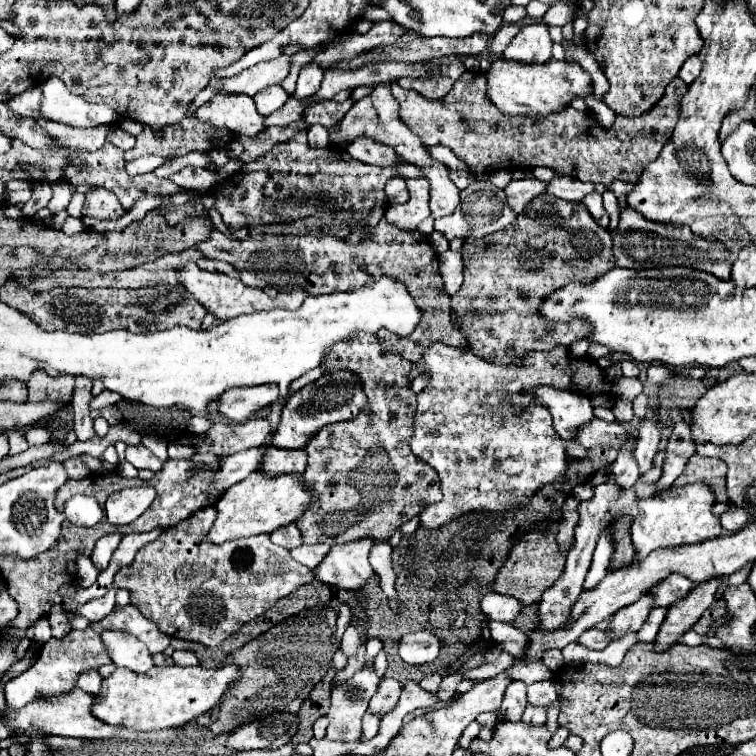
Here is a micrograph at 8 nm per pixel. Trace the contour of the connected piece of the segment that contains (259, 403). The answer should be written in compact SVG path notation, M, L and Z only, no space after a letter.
M276 385L230 389L230 391L222 393L218 409L228 419L242 423L242 421L248 421L248 417L254 415L258 409L274 403L276 399L278 399L278 387Z

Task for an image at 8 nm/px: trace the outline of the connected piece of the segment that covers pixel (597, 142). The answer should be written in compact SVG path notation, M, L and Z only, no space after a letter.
M464 71L448 95L438 101L426 101L420 93L402 89L396 81L392 83L392 95L400 103L404 125L410 127L424 145L450 147L454 155L468 165L472 175L490 173L490 169L516 171L544 165L554 169L556 177L570 175L580 181L610 187L614 181L638 181L646 165L658 157L676 127L678 105L686 87L680 77L674 77L656 107L638 117L616 115L610 129L602 127L592 111L578 111L570 105L550 117L508 117L488 101L486 79L480 71Z

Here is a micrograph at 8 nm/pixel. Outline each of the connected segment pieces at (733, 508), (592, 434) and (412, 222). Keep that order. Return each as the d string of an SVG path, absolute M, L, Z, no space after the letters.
M732 501L728 503L728 509L720 515L722 527L726 531L738 531L738 529L742 529L742 525L746 525L748 519L750 519L750 515L740 505L734 505Z
M594 417L590 421L590 425L582 425L582 429L578 429L578 437L574 437L576 443L580 443L582 447L594 447L594 445L610 445L610 447L622 447L626 441L628 431L632 431L636 427L636 421L628 423L626 427L620 423L606 423L598 417Z
M406 179L410 199L401 205L391 205L385 211L385 218L389 223L402 230L415 230L420 221L424 221L430 215L428 209L428 189L430 183L422 179Z

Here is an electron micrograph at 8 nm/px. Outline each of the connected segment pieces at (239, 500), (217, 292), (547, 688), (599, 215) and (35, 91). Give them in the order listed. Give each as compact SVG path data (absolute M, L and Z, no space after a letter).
M254 471L238 485L232 485L230 489L226 489L222 499L216 503L218 517L212 529L208 531L206 539L214 543L224 543L240 537L272 533L282 525L294 523L306 511L306 505L310 505L310 501L312 501L312 495L310 495L310 489L302 485L302 475L290 473L290 475L270 477L266 473Z
M188 261L186 265L182 265L182 269L178 269L178 277L182 277L182 285L210 311L216 315L218 321L226 321L238 315L246 315L246 313L254 313L258 309L298 309L302 305L302 301L306 299L306 295L298 289L292 293L278 293L274 299L270 299L264 291L254 289L244 285L240 279L234 279L230 275L224 273L210 273L210 271L202 271L198 269L198 265L194 261Z
M538 681L538 683L532 683L528 685L528 701L532 705L552 705L556 699L556 691L554 691L554 685L552 681Z
M590 193L590 195L586 195L586 197L582 199L582 203L588 207L590 215L592 215L604 229L608 229L610 217L608 217L608 213L606 213L604 207L602 207L602 195L600 195L600 193Z
M32 87L32 89L26 89L22 95L12 97L12 99L8 101L8 105L10 105L10 109L12 109L16 115L22 115L22 117L38 117L40 97L42 97L40 87Z

